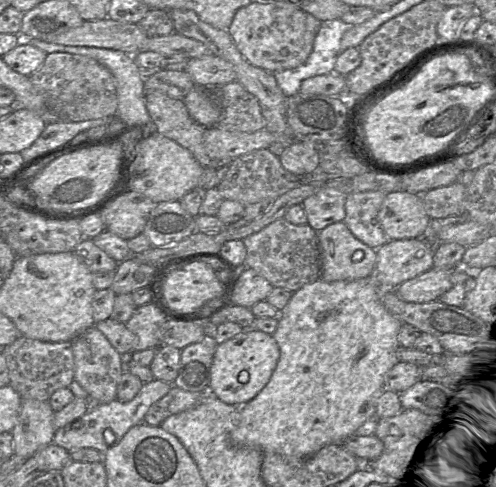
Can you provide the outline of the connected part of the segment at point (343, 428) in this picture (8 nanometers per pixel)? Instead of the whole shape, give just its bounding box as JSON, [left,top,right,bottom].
[230,275,402,460]

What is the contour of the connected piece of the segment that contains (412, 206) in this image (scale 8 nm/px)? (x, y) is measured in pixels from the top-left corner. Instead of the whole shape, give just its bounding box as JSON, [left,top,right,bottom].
[378,191,430,240]

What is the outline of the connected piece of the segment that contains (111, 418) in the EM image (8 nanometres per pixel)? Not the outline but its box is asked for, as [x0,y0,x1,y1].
[53,379,172,455]

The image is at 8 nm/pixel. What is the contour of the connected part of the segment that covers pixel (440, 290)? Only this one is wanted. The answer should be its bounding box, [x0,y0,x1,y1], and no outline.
[395,268,455,303]

